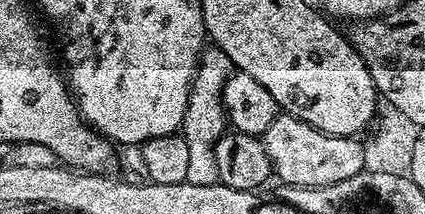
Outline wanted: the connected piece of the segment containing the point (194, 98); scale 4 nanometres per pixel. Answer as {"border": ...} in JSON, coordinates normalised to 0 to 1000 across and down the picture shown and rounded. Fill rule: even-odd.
{"border":[[[494,210],[471,262],[466,332],[447,402],[442,509],[433,528],[433,565],[424,598],[431,650],[442,659],[442,827],[440,855],[452,864],[499,864],[513,850],[513,794],[504,748],[508,659],[534,607],[532,514],[522,500],[522,421],[546,346],[541,271],[511,210]]]}

